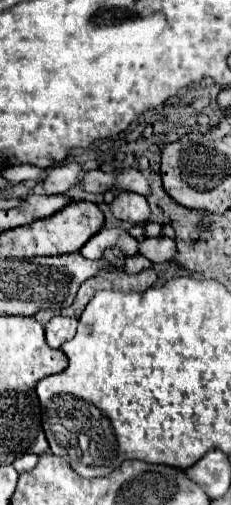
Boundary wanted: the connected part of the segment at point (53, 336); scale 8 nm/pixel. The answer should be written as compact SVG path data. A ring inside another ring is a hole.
M55 316L45 324L45 334L47 334L47 344L51 348L59 348L65 340L71 340L77 330L77 320L75 318L63 318Z

